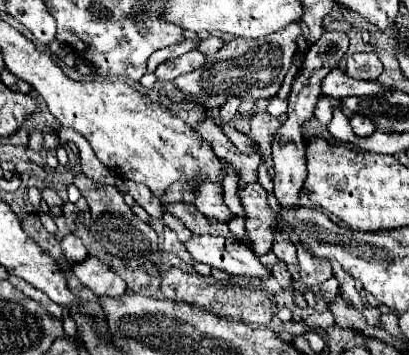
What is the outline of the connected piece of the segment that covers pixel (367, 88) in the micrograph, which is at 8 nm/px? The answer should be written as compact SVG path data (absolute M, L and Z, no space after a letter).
M335 69L323 79L323 93L333 99L363 97L363 95L387 95L393 87L375 81L357 81L347 77L341 69Z

